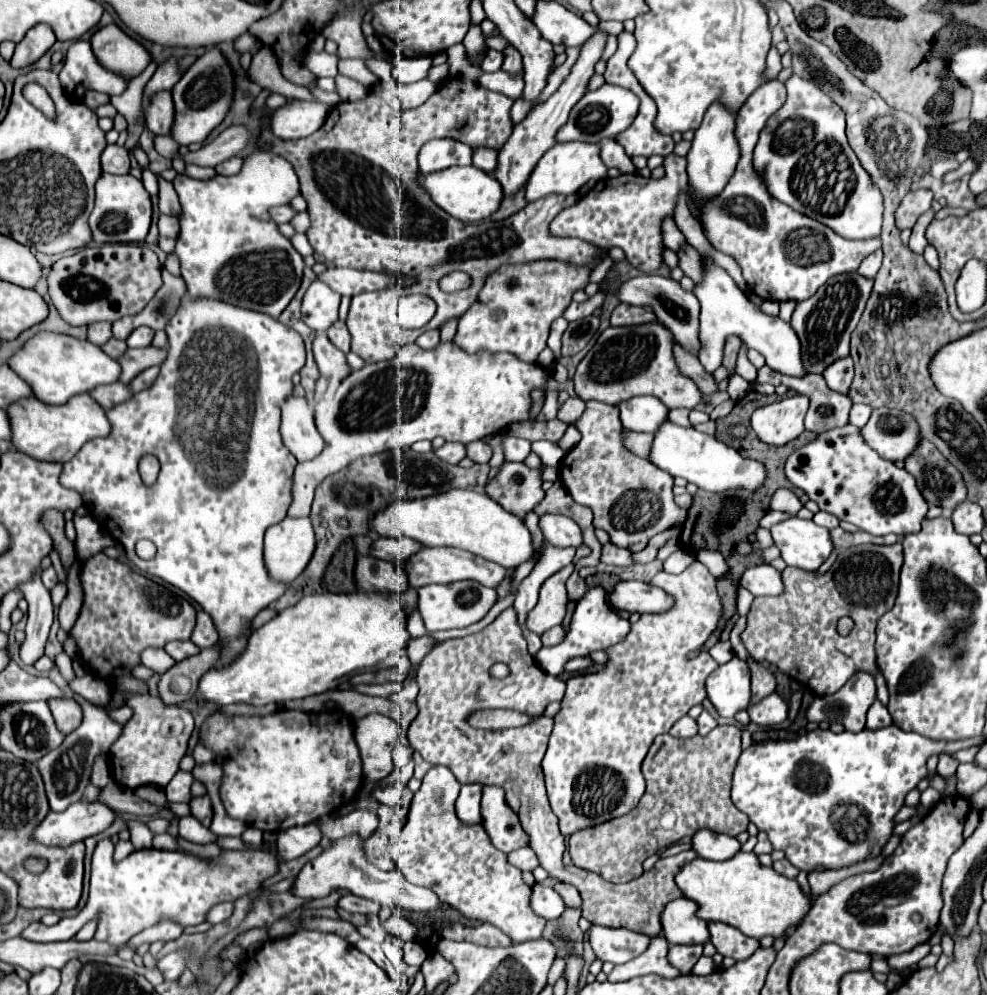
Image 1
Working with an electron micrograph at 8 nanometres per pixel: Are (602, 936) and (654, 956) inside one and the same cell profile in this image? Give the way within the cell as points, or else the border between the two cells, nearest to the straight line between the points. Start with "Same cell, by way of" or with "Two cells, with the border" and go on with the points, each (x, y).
Two cells, with the border (615, 965), (627, 963), (627, 961), (644, 953), (647, 947), (650, 947), (652, 938)

